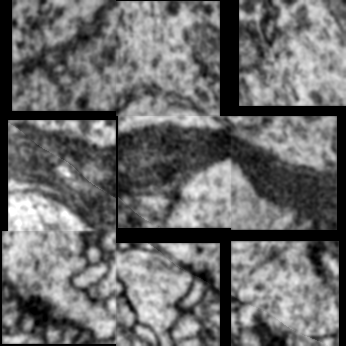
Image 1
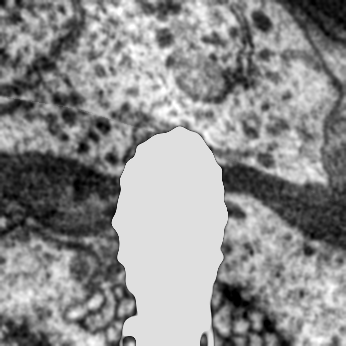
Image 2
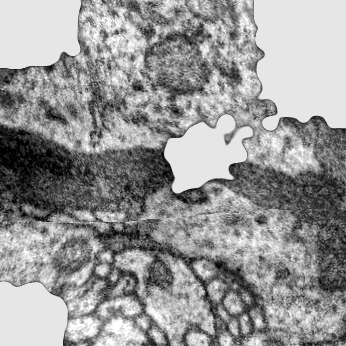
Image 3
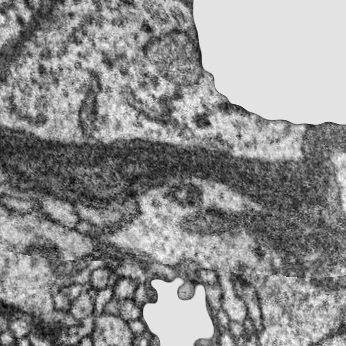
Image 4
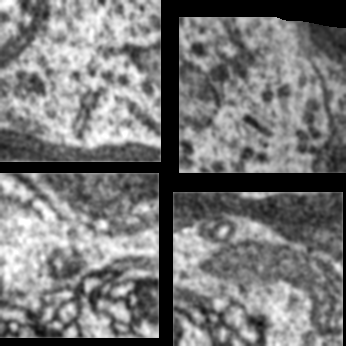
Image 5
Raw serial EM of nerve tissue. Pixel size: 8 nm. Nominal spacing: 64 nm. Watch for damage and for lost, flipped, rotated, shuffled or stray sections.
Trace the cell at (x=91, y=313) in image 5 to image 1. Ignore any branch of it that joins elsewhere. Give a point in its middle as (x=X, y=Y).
(x=124, y=343)

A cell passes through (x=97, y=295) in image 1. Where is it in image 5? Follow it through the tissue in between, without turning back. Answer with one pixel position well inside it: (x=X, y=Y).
(x=68, y=312)

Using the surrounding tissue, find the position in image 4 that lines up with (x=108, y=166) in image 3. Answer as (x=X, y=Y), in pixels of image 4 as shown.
(x=105, y=166)

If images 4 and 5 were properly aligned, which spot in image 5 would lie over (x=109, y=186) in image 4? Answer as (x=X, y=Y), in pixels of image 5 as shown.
(x=104, y=201)

